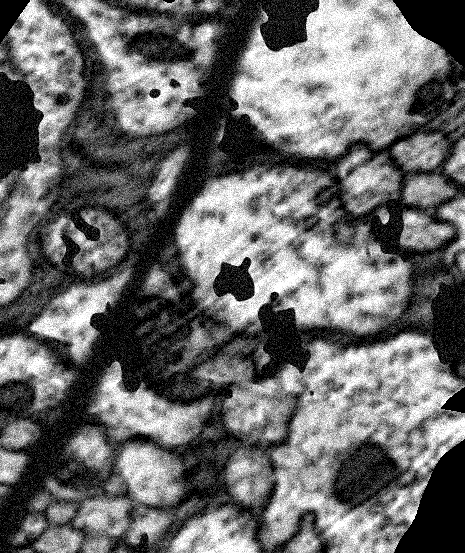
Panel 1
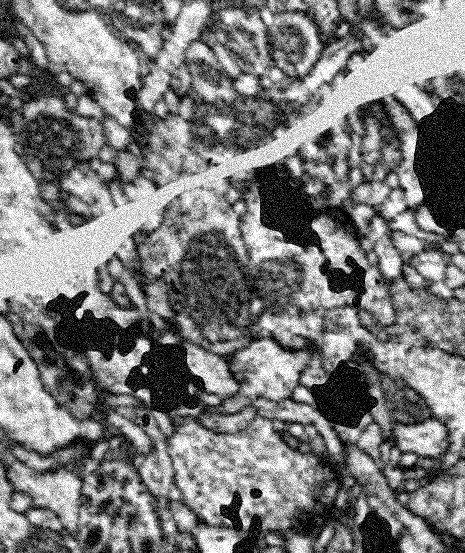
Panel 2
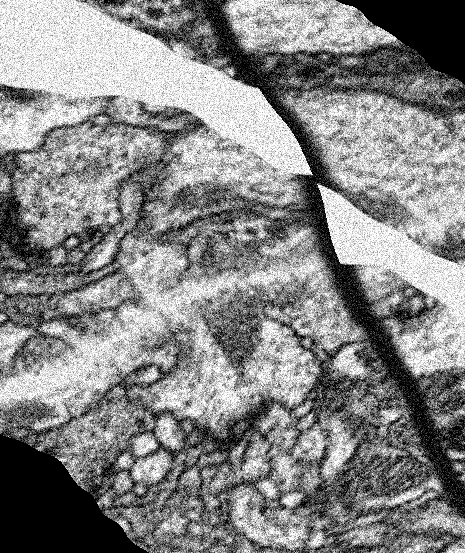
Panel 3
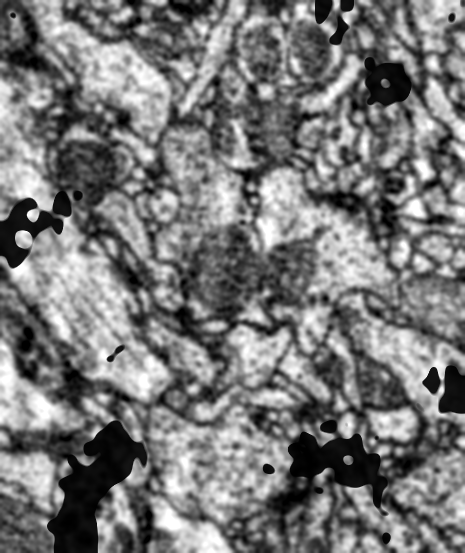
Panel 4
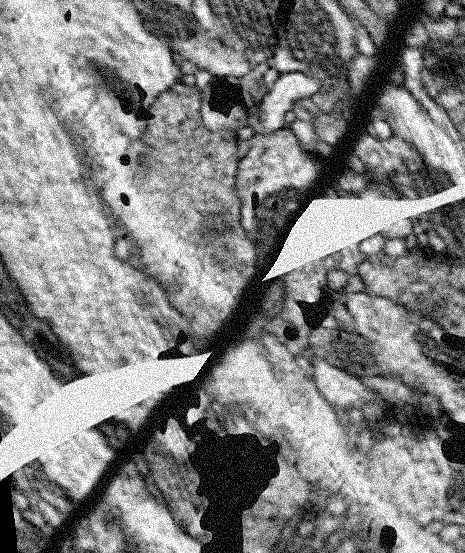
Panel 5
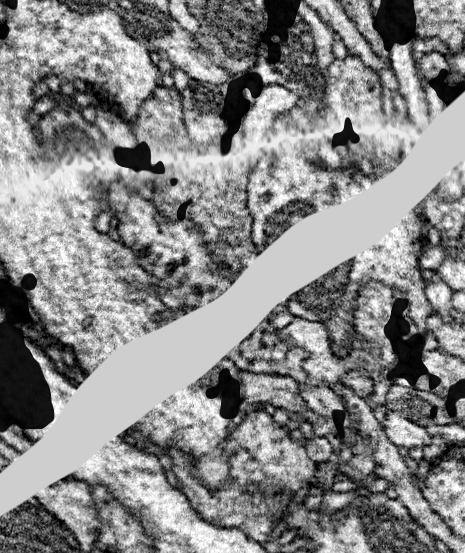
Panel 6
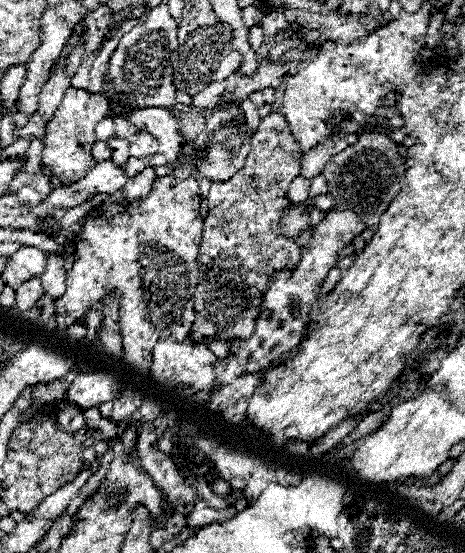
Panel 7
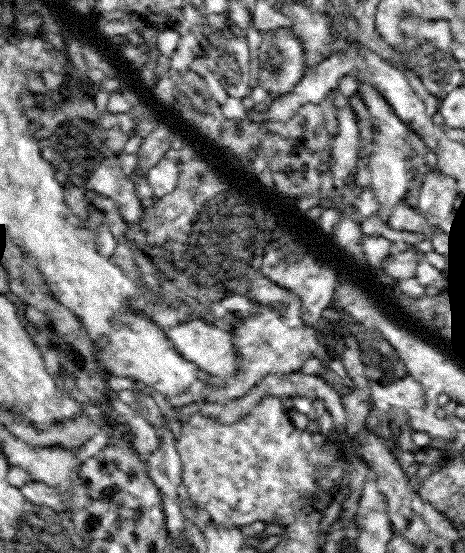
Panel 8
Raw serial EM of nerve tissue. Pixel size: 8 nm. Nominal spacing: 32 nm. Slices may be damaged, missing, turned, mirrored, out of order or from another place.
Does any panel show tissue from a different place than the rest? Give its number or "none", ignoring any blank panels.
1

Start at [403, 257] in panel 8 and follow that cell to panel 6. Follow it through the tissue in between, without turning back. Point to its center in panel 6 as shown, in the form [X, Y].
[458, 274]

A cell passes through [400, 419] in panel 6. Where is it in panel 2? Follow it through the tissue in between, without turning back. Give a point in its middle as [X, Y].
[428, 439]

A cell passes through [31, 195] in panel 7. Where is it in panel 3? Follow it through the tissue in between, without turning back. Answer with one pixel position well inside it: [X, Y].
[192, 508]

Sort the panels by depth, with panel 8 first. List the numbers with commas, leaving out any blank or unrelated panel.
8, 2, 4, 3, 7, 5, 6

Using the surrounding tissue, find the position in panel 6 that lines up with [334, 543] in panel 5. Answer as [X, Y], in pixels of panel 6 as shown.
[341, 519]

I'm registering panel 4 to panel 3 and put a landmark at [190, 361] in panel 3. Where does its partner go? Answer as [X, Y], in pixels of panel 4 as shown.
[344, 278]

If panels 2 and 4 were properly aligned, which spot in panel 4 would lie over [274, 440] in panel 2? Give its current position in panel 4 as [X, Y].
[250, 427]

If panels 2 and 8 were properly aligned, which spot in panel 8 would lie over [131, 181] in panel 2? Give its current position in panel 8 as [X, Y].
[154, 164]

